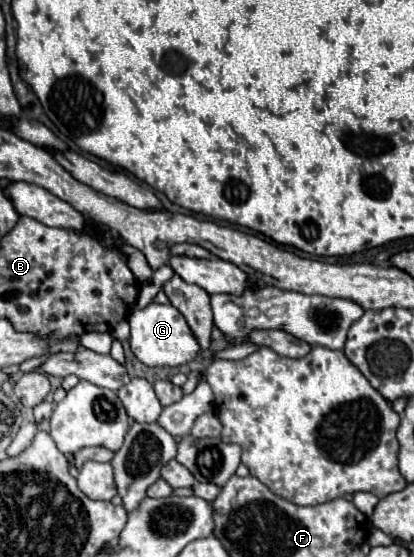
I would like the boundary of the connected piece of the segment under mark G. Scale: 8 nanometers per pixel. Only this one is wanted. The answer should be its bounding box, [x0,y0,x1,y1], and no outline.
[129,304,199,366]

